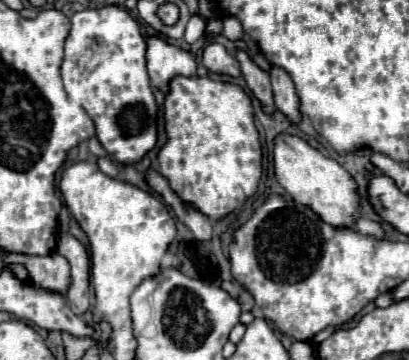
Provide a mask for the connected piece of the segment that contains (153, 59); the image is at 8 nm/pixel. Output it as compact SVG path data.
M158 35L146 37L146 63L152 85L164 93L168 91L168 81L172 77L192 77L197 70L196 59L190 51L184 51Z

